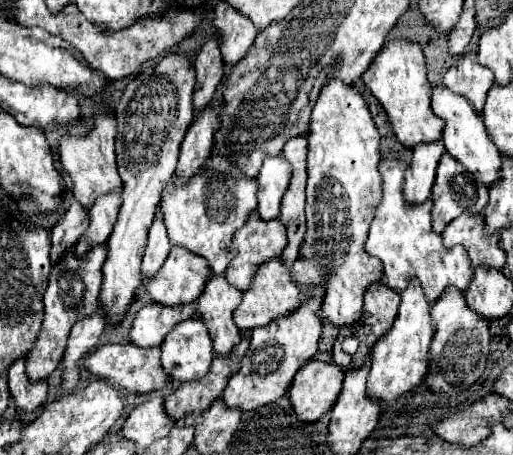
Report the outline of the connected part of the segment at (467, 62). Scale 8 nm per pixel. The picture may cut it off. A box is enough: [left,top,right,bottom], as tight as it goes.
[443,53,495,113]

